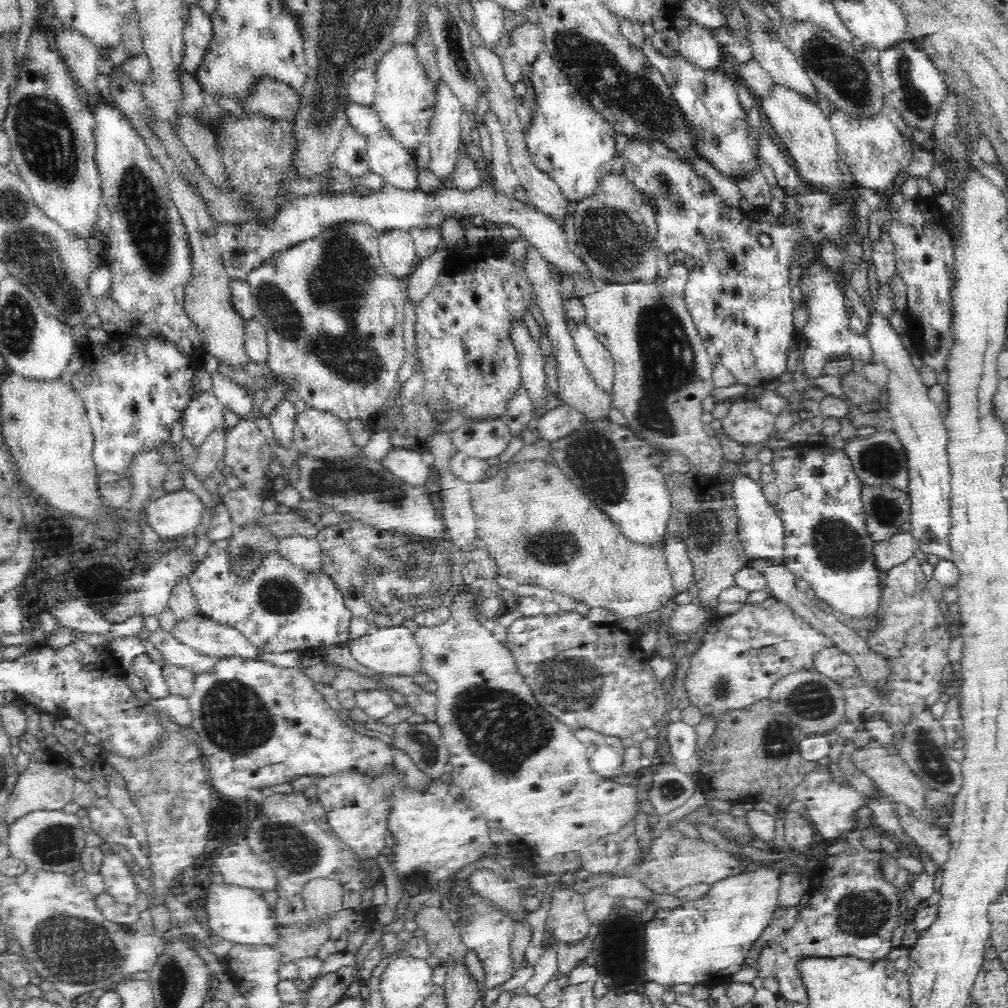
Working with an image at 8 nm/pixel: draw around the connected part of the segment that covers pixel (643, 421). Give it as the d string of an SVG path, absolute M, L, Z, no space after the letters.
M657 281L652 284L648 284L646 282L630 282L630 284L608 283L608 288L606 288L606 290L583 296L581 301L585 308L584 323L596 333L600 343L610 351L610 353L612 353L612 357L614 357L616 376L614 376L613 407L622 411L626 427L634 431L634 434L638 435L641 439L646 439L656 447L660 448L662 454L673 450L674 452L679 452L682 456L685 456L689 460L689 465L695 470L695 473L698 476L716 478L718 474L722 474L722 472L727 468L725 458L723 457L723 448L720 448L720 446L710 446L706 444L710 437L706 435L706 432L702 428L703 423L700 421L700 416L704 412L702 411L702 400L712 394L714 388L716 388L712 380L714 364L702 343L702 338L696 328L696 323L687 309L684 299L671 296L671 294L662 287L661 281Z

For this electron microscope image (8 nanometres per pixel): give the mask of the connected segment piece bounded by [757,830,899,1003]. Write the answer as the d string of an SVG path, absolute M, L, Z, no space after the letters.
M854 830L846 834L848 848L844 852L828 856L813 870L810 876L810 896L808 905L799 911L795 924L780 936L771 938L762 948L757 961L758 976L764 979L776 976L779 988L777 994L781 1000L790 1002L807 1002L808 987L798 969L800 960L808 958L844 958L850 956L866 962L878 962L888 956L892 946L892 934L898 924L898 896L892 883L882 877L880 866L881 851L869 850L862 844L861 832Z

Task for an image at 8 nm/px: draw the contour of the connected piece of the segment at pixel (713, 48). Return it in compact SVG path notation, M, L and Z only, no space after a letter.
M692 21L677 33L680 56L689 64L701 70L713 70L718 67L721 59L720 43L714 38L712 30Z

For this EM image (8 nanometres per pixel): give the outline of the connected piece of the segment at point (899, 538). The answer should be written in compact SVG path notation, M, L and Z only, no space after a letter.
M900 531L894 537L876 543L873 548L874 563L881 571L890 571L914 556L916 540L912 534Z

